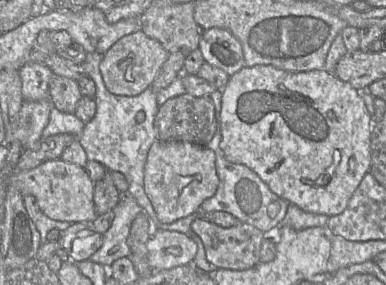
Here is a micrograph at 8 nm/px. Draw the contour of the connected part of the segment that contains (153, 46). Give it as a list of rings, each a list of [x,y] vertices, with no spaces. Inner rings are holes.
[[[142,30],[126,35],[103,55],[100,72],[108,91],[115,95],[137,96],[149,88],[169,56],[162,44]]]

